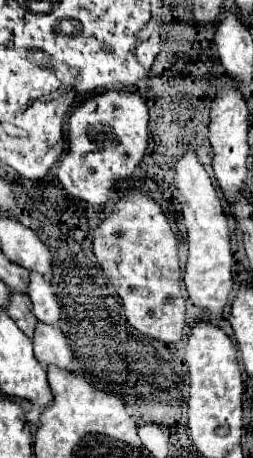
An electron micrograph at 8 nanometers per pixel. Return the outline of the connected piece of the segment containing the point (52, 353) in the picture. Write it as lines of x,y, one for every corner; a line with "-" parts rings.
38,321
32,343
34,343
34,355
42,365
56,365
60,369
72,367
72,351
66,345
66,337
60,331
60,327

